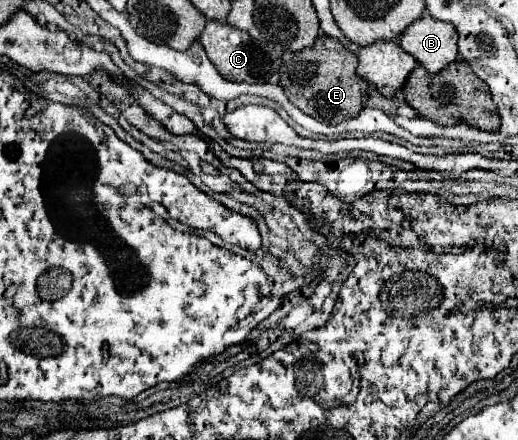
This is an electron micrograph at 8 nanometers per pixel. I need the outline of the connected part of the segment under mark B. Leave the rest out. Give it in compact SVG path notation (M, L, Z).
M422 17L402 33L400 47L410 53L426 71L440 73L456 59L456 41L458 33L454 25L436 21L432 17Z

